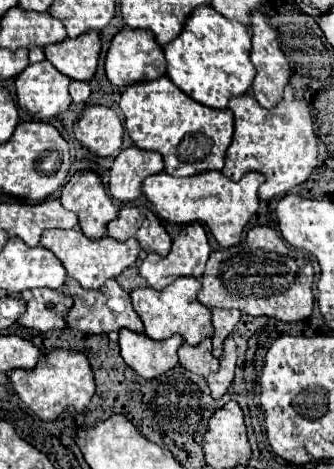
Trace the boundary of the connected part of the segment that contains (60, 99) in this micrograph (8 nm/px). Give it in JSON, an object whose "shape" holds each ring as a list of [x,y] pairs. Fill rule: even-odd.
{"shape":[[[43,60],[39,64],[29,64],[17,78],[17,102],[23,110],[31,112],[35,120],[47,120],[53,118],[61,112],[65,112],[71,104],[71,96],[69,96],[69,84],[71,78],[67,78],[65,74],[61,74],[49,60]]]}

